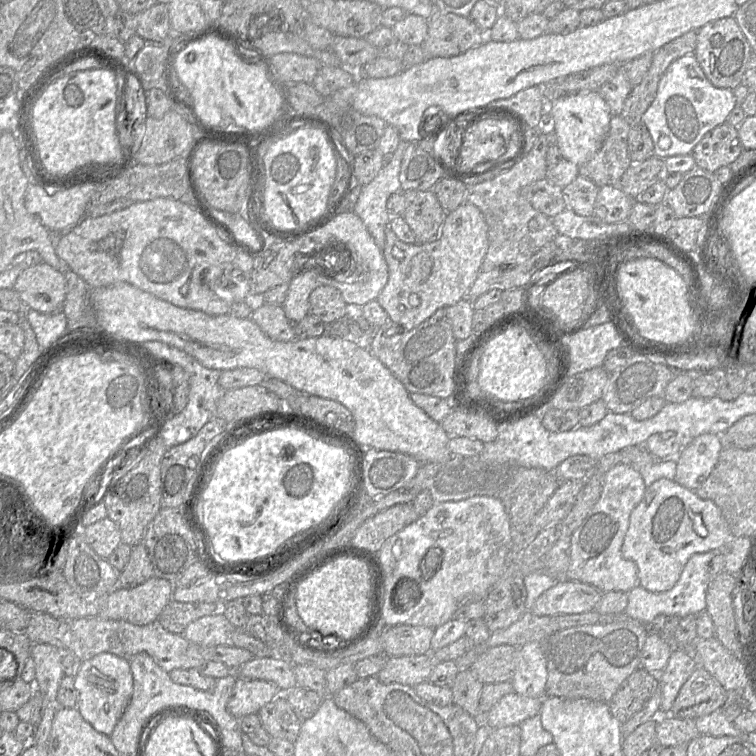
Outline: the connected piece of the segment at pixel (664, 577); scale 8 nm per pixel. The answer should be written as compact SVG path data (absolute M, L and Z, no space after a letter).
M661 478L646 488L643 499L630 515L621 553L627 560L633 561L638 568L638 585L652 593L671 590L679 580L681 573L694 554L719 551L734 537L720 508L711 500L703 500L674 480Z

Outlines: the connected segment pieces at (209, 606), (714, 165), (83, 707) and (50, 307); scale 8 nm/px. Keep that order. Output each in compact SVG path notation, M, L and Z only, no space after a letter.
M170 600L157 618L168 632L182 634L193 621L218 612L220 605L207 602L184 603Z
M725 122L707 132L696 144L691 155L695 160L696 166L708 172L715 172L720 167L729 166L740 156L743 150L738 135L738 128Z
M107 652L84 660L74 677L74 687L77 691L76 709L81 717L97 732L110 736L132 695L133 679L129 661Z
M44 262L23 268L13 290L25 308L43 314L60 312L66 297L64 271L58 271Z

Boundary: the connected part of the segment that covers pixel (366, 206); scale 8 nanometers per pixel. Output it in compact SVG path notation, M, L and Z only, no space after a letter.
M400 140L393 155L385 158L385 164L377 176L362 187L354 207L354 213L362 220L382 253L391 218L387 210L387 201L392 194L401 191L400 167L404 153L411 143Z

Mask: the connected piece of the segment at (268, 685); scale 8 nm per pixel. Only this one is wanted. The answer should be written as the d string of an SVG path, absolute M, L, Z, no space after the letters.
M237 677L226 708L235 718L241 719L248 714L258 713L263 706L281 694L273 682Z

